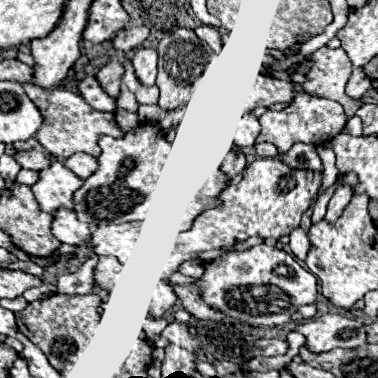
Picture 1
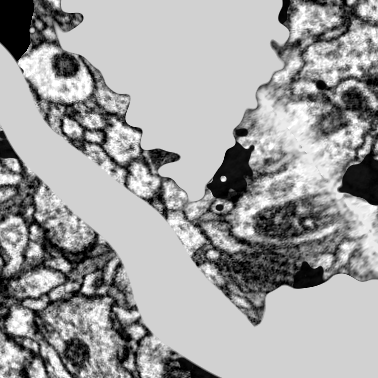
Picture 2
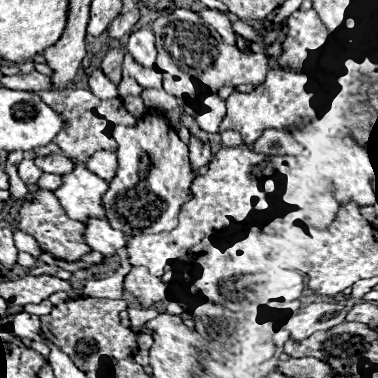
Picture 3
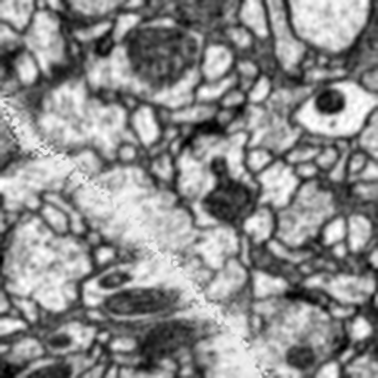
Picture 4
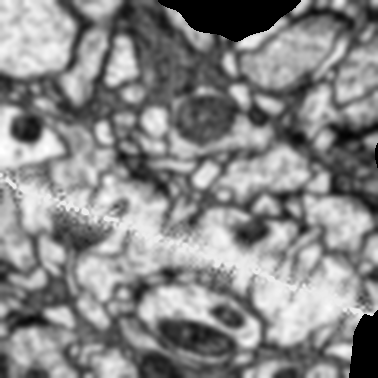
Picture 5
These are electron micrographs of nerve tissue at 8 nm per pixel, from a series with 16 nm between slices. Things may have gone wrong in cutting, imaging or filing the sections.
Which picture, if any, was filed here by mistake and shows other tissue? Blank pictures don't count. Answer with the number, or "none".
none

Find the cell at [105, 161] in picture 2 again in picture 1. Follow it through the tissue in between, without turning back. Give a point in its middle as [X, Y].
[17, 215]

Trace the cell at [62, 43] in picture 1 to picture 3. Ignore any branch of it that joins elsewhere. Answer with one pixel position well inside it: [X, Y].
[65, 55]

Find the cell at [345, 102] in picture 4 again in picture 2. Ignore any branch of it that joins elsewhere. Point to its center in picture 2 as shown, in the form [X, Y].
[58, 74]

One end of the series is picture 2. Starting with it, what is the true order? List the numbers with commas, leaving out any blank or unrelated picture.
2, 1, 3, 4, 5

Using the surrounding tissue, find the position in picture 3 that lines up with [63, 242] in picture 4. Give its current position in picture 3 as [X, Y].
[319, 238]

